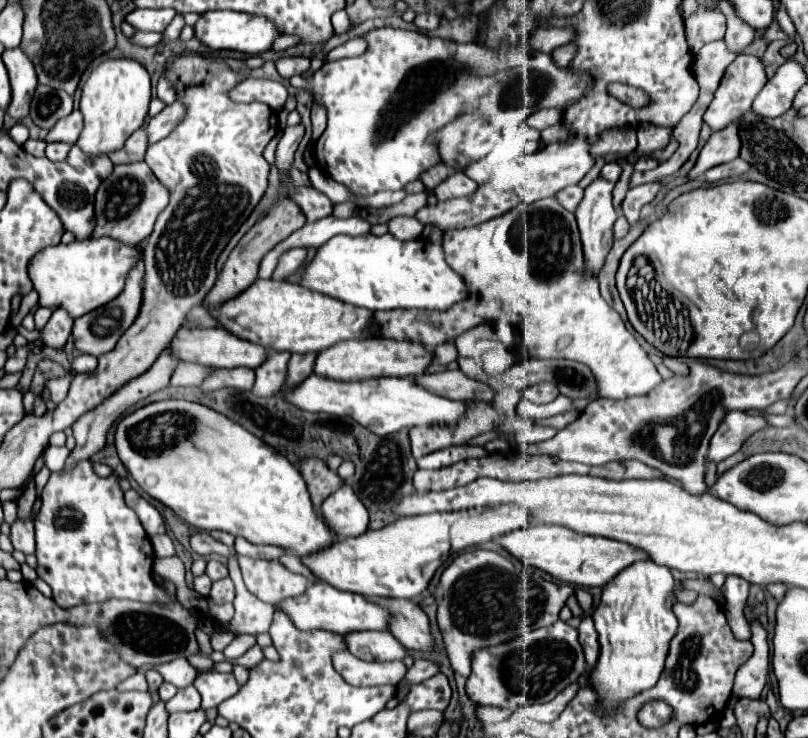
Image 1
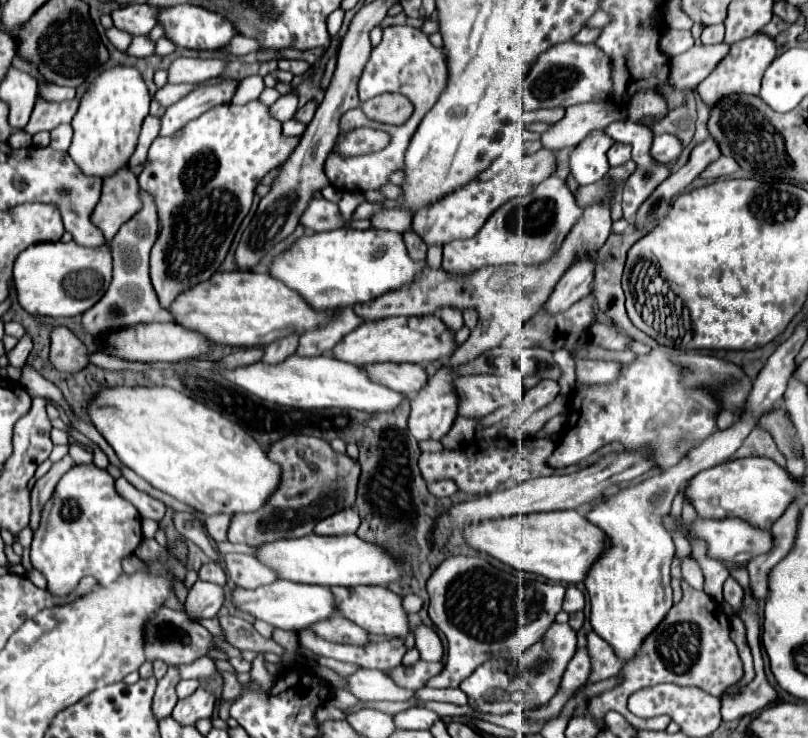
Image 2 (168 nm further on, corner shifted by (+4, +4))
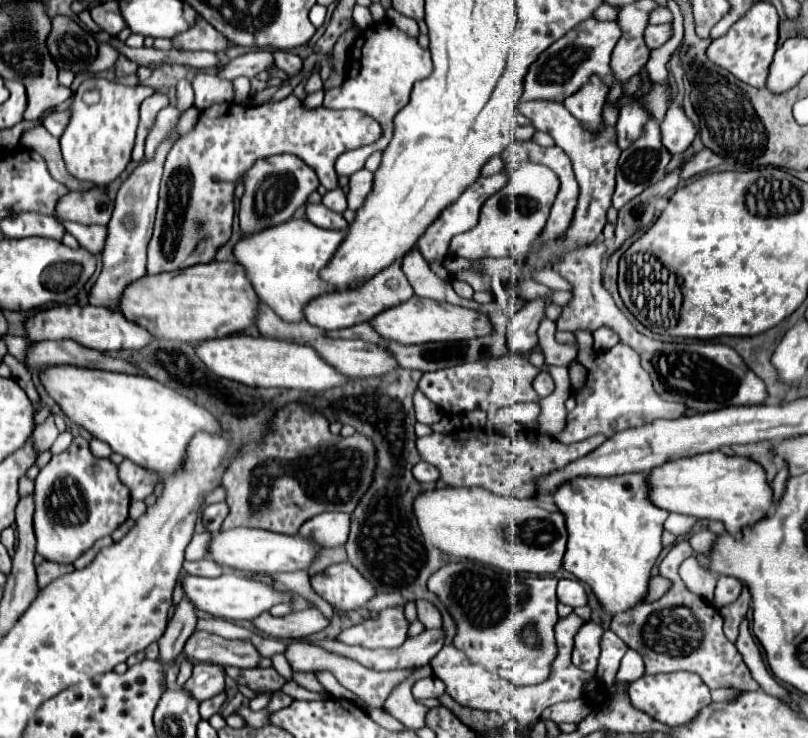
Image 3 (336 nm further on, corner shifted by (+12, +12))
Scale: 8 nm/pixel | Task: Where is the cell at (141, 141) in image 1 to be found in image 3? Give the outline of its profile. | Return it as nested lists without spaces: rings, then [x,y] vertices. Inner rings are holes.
[[[153,94],[141,104],[141,122],[137,130],[137,142],[133,148],[133,162],[139,164],[143,162],[143,146],[145,146],[145,136],[149,134],[149,128],[153,128],[153,120],[157,118],[157,112],[161,108],[169,106],[169,98],[165,94]]]

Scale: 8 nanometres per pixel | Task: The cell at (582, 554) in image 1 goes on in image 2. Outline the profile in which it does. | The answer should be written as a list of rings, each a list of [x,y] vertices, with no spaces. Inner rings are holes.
[[[577,510],[541,512],[529,516],[511,516],[489,520],[465,528],[465,540],[471,548],[485,552],[517,570],[533,572],[555,582],[583,582],[589,568],[605,554],[609,540]]]

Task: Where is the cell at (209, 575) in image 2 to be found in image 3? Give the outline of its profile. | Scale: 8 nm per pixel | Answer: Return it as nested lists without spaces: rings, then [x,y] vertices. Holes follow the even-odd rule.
[[[203,558],[203,560],[197,560],[197,562],[185,562],[183,570],[187,574],[205,576],[205,578],[217,578],[217,576],[223,574],[223,568],[219,564],[215,564],[211,558]]]

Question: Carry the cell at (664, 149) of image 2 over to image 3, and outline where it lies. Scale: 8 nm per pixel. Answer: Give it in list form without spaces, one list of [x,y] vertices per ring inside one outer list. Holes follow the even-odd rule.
[[[675,100],[667,108],[665,120],[661,124],[661,136],[663,136],[665,148],[671,154],[685,152],[689,148],[689,144],[697,136],[695,124],[689,120],[689,116],[683,110],[683,106],[679,102],[675,102]]]

